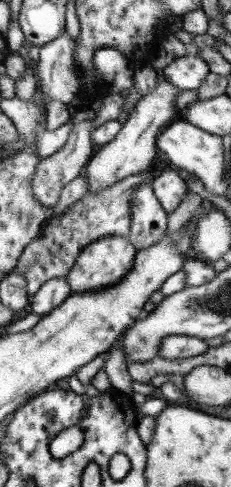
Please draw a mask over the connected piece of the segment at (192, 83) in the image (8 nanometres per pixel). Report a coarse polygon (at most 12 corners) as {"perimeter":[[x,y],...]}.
{"perimeter":[[190,53],[172,58],[165,75],[178,90],[196,90],[211,67]]}

